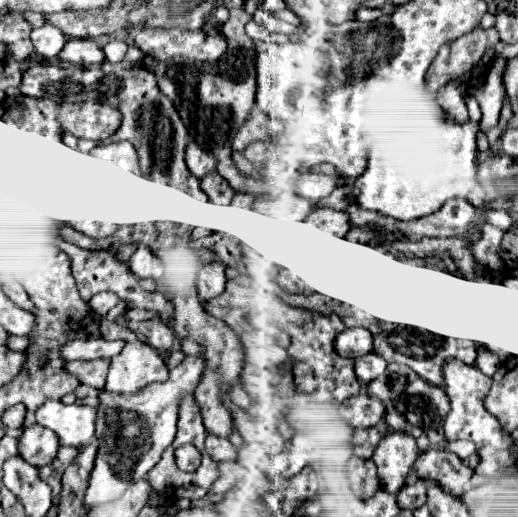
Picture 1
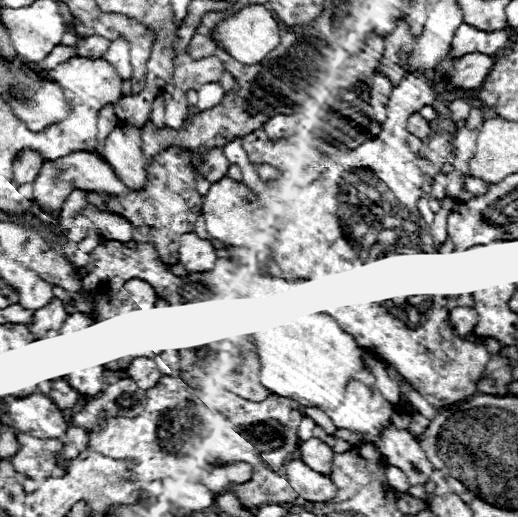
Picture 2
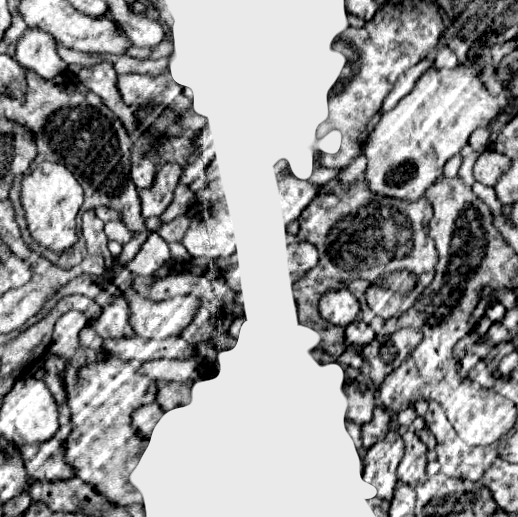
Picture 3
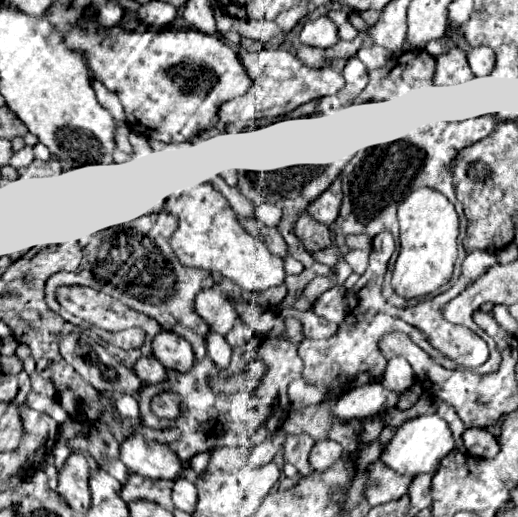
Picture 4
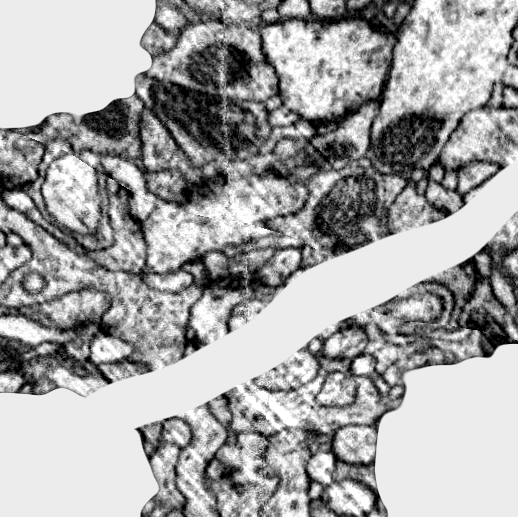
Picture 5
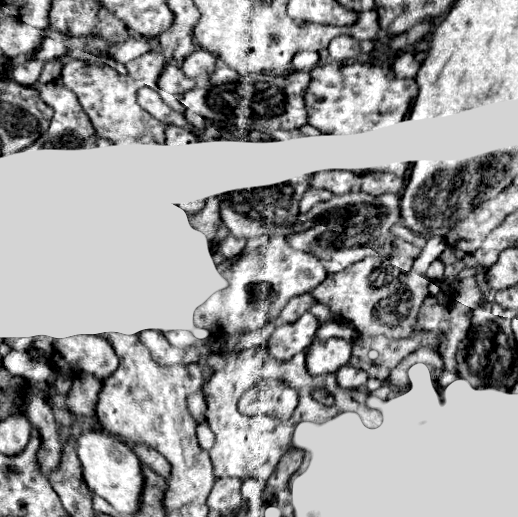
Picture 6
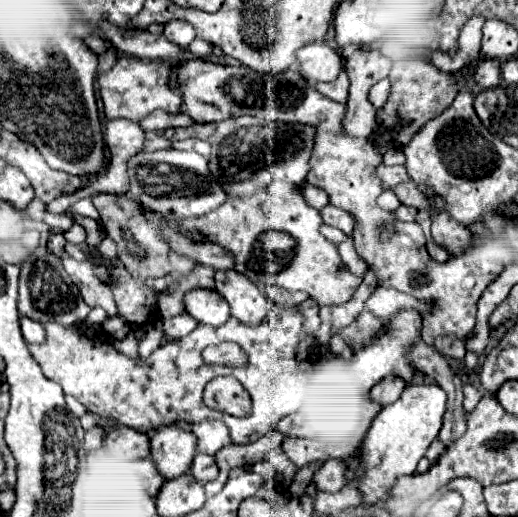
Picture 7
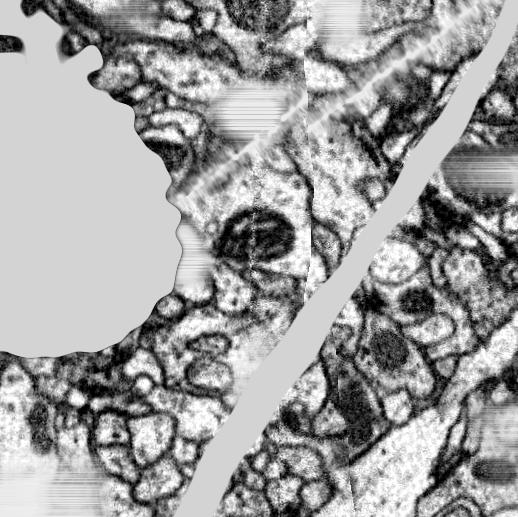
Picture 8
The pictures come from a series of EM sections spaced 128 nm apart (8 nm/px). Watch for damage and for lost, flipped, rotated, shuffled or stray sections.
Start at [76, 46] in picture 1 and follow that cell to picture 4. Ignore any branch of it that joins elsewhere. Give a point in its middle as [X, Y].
[451, 70]

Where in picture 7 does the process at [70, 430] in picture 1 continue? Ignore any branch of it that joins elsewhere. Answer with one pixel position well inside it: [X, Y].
[399, 435]

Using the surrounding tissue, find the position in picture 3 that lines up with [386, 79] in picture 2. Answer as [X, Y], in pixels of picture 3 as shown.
[112, 74]

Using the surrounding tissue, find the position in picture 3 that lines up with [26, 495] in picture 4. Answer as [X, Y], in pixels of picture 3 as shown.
[451, 482]

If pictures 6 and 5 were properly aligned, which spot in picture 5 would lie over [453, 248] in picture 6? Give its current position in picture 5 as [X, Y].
[432, 177]

